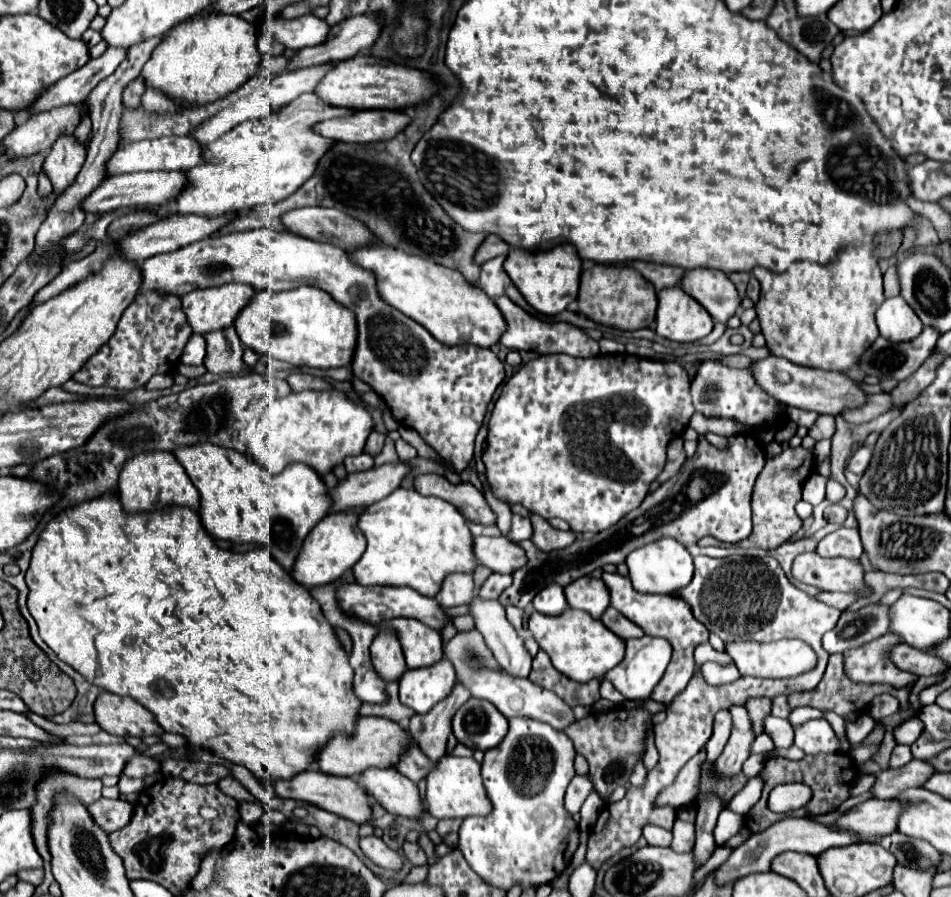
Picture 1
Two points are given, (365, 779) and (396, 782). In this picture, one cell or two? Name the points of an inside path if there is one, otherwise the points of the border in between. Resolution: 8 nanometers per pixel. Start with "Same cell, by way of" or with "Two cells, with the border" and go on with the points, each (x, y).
Same cell, by way of (381, 779)

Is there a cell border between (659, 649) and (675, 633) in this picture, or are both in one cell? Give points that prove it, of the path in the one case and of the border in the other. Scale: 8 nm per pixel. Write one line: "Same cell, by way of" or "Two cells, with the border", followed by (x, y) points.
Two cells, with the border (645, 634), (667, 639), (673, 649), (668, 668), (662, 679), (660, 679), (659, 685), (656, 685), (656, 688), (652, 691), (650, 698)

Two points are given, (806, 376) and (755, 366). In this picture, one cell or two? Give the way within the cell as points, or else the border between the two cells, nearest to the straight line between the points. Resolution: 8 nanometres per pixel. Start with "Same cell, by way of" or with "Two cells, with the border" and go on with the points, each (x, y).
Same cell, by way of (780, 363)

